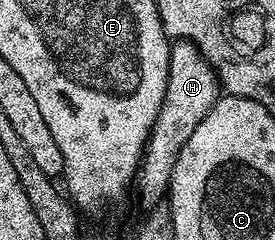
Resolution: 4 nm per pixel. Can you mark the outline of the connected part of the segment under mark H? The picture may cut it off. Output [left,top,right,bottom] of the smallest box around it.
[135,39,223,206]

